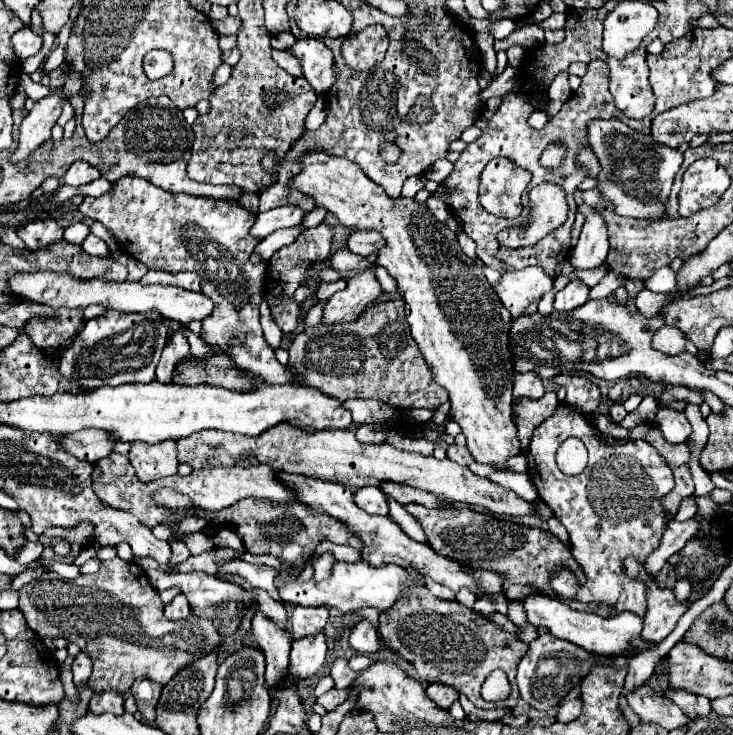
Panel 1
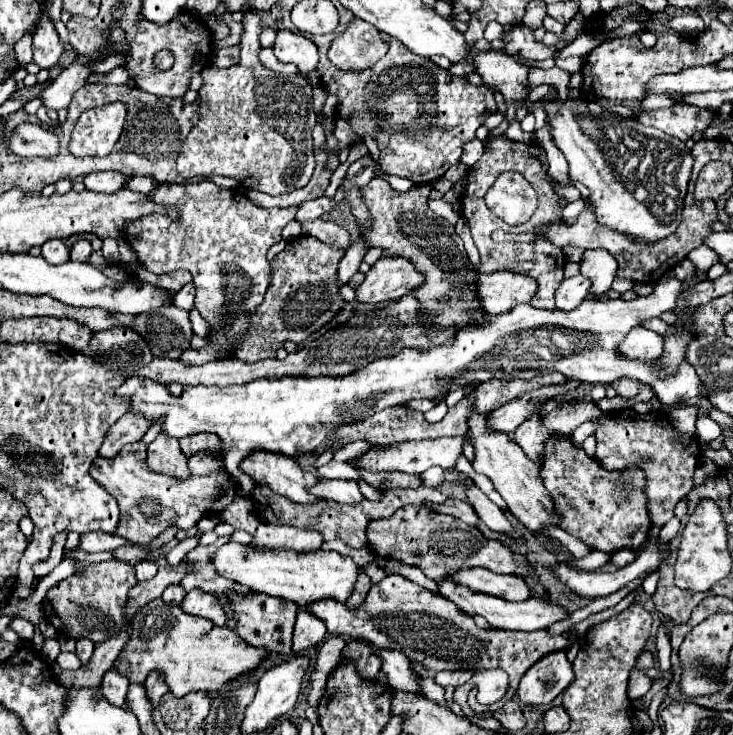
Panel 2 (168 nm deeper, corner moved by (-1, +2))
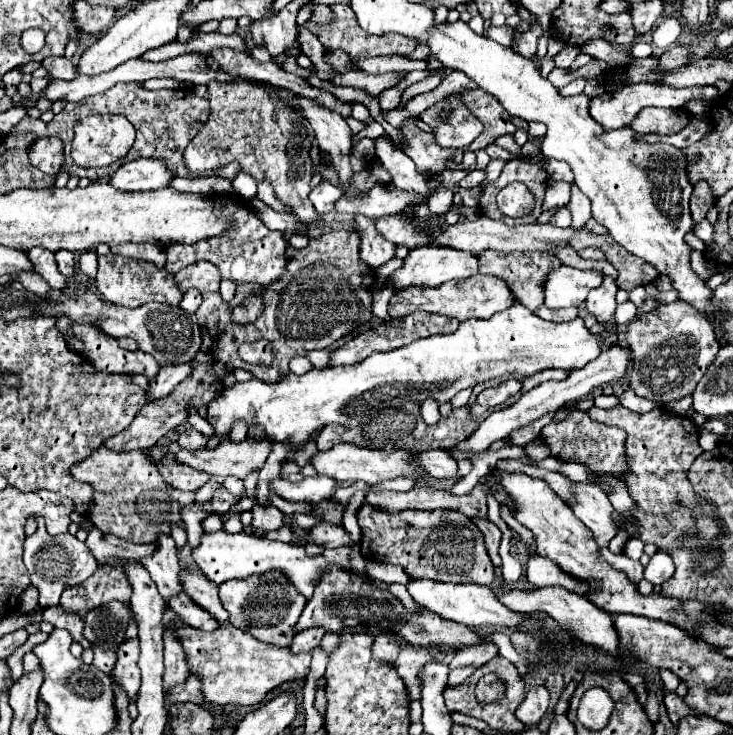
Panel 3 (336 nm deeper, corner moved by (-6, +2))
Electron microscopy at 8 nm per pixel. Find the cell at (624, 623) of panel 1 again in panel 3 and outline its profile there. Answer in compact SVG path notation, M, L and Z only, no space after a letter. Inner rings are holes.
M413 579L407 585L407 589L419 607L425 607L433 613L439 613L445 619L477 629L483 635L489 635L499 627L505 627L505 629L519 627L527 619L525 613L515 613L503 607L503 603L497 601L497 597L491 593L487 585L463 585L463 583L439 583L439 581L427 581L427 579Z

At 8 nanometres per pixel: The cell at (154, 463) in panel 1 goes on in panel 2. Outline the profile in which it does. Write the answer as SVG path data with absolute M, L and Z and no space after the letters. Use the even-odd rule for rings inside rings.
M160 433L148 447L148 459L146 465L152 467L156 473L164 473L176 479L188 479L190 469L188 469L188 457L180 451L178 439L168 437Z

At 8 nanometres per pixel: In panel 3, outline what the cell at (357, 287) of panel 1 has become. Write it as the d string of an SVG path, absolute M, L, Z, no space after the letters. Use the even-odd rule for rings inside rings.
M415 247L409 251L409 255L403 259L403 265L391 275L389 287L393 291L399 291L399 287L439 287L439 283L451 281L451 279L467 279L471 275L477 275L477 257L467 251L457 251L449 247Z

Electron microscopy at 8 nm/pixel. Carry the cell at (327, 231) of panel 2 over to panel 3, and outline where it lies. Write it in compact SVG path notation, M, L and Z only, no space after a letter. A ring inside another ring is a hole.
M247 77L207 83L211 115L185 147L185 165L193 173L205 173L237 161L243 173L249 173L257 183L267 181L273 185L277 199L289 205L305 225L317 225L323 215L315 211L307 197L313 179L313 159L309 151L315 145L315 131L311 131L311 125L299 111L283 107L283 103L271 99L271 91L265 89L263 83Z

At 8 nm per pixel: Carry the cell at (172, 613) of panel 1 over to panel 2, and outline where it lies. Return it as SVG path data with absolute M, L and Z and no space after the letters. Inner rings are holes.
M170 585L170 587L166 587L166 589L164 589L162 599L164 599L166 603L180 605L180 603L182 603L182 599L184 599L184 595L186 595L186 591L184 591L180 585Z

